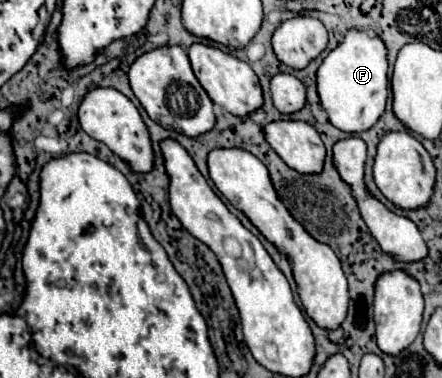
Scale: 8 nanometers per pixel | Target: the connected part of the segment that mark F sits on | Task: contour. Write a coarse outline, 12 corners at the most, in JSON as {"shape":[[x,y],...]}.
{"shape":[[349,28],[317,70],[329,122],[375,126],[389,96],[387,46]]}

